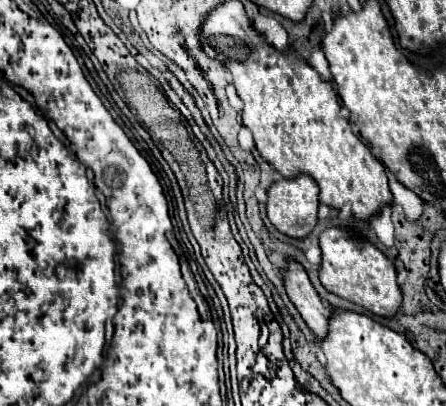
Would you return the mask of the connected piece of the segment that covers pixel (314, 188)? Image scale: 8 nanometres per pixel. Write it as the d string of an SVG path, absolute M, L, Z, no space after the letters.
M298 175L290 179L280 179L270 185L268 189L268 201L266 211L270 223L284 235L302 239L310 235L310 231L316 225L316 213L318 213L318 185L310 175Z

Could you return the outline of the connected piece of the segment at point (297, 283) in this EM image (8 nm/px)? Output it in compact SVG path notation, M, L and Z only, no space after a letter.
M290 259L290 263L286 263L282 279L290 301L296 305L306 325L318 333L318 339L322 339L326 335L326 321L330 317L330 309L318 297L304 267L300 263L294 263L294 259Z

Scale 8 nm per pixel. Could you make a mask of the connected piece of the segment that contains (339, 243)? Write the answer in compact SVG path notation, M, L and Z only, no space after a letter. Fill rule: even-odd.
M332 225L322 231L320 249L320 281L328 291L382 317L392 317L398 311L398 307L402 305L402 291L396 283L396 267L378 247L362 237L352 235L348 229Z

